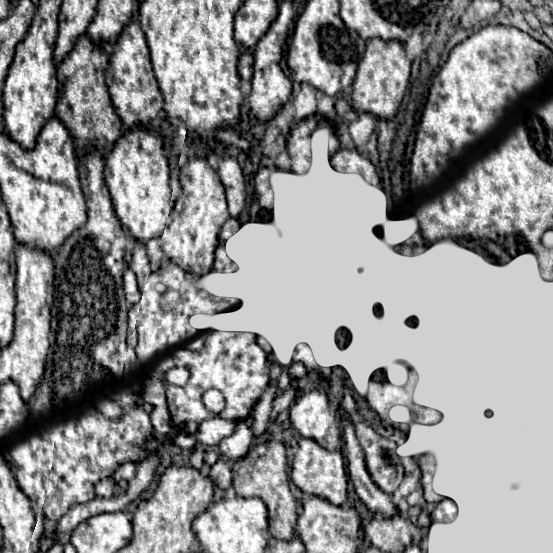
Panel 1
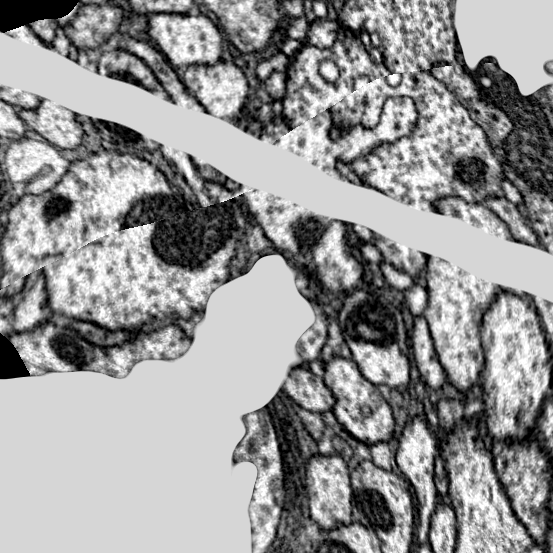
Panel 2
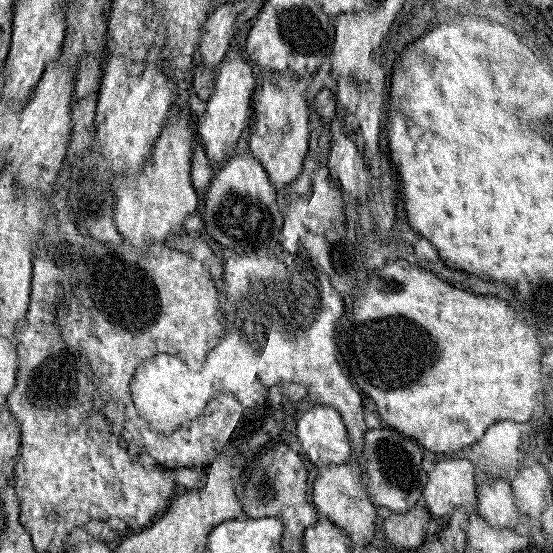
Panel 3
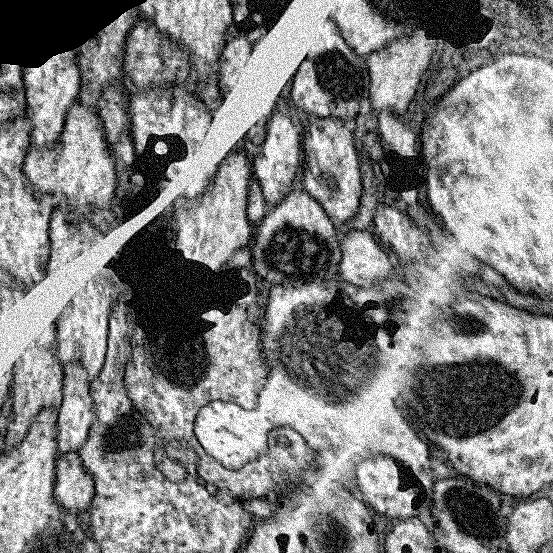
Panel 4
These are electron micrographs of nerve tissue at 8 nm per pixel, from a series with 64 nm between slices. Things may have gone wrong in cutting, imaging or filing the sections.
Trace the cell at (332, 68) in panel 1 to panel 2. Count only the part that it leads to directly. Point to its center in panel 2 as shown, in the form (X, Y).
(384, 504)

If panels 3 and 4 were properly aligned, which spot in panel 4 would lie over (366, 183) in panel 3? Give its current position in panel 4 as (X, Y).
(417, 241)

